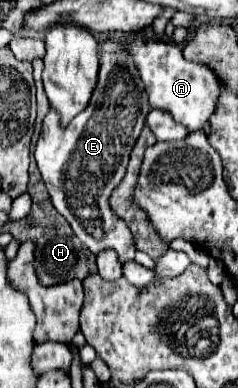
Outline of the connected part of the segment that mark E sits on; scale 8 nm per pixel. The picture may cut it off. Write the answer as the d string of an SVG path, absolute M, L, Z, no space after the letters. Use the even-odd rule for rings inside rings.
M112 40L100 46L98 86L92 94L90 106L78 114L70 126L62 128L54 110L46 114L34 158L48 194L52 194L54 208L70 222L74 234L92 254L110 248L124 264L134 260L134 240L124 220L110 212L108 198L114 186L124 178L130 150L144 128L150 104L146 102L146 92L142 90L142 82L138 82L138 74L134 74L134 66L118 56L118 52L120 48Z

